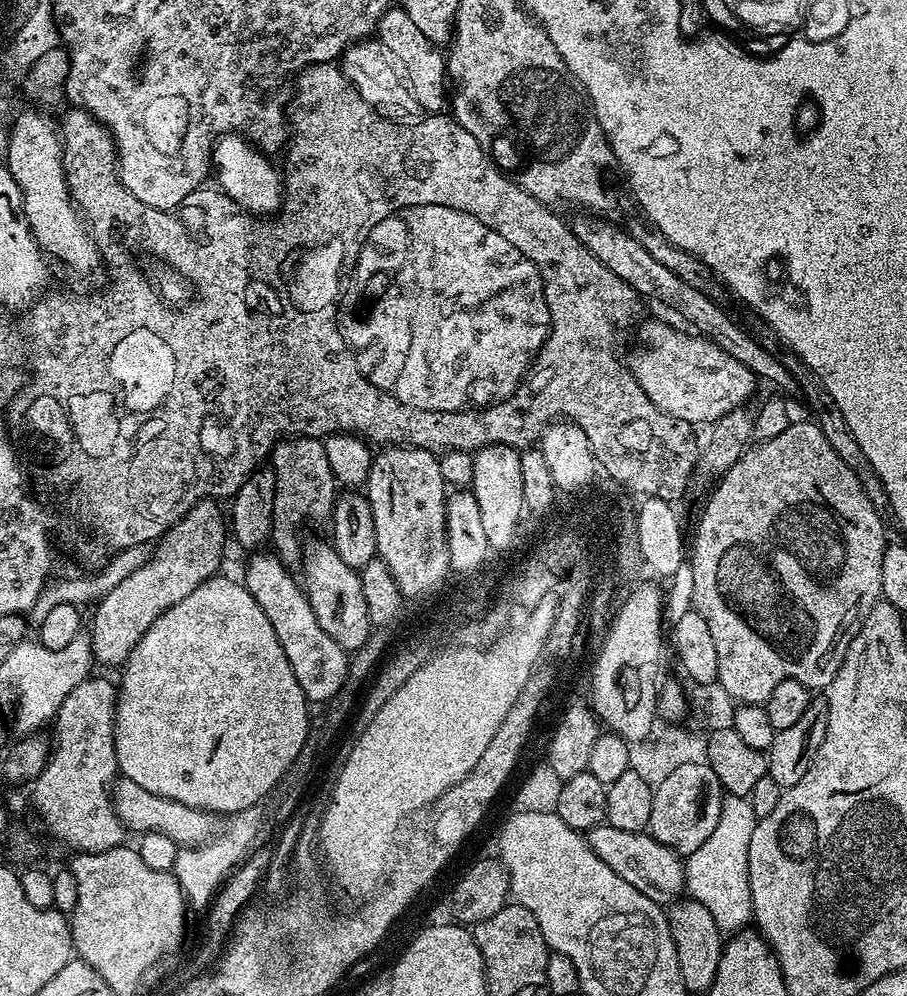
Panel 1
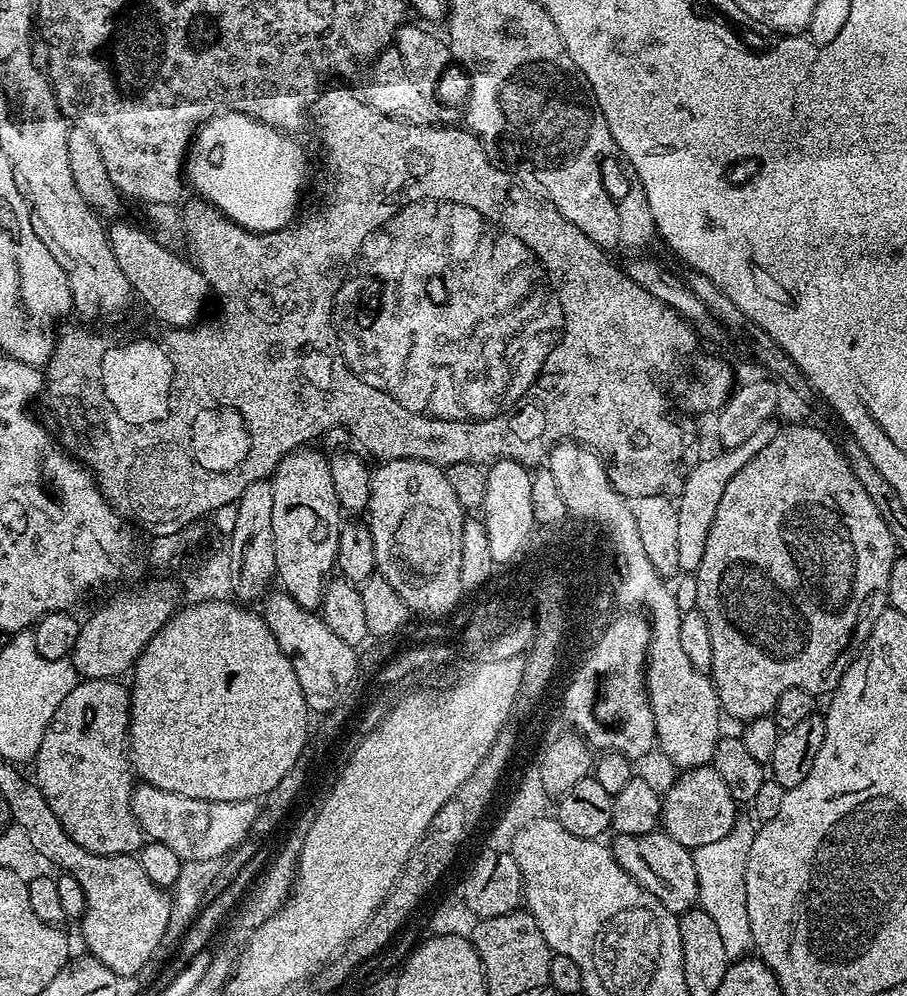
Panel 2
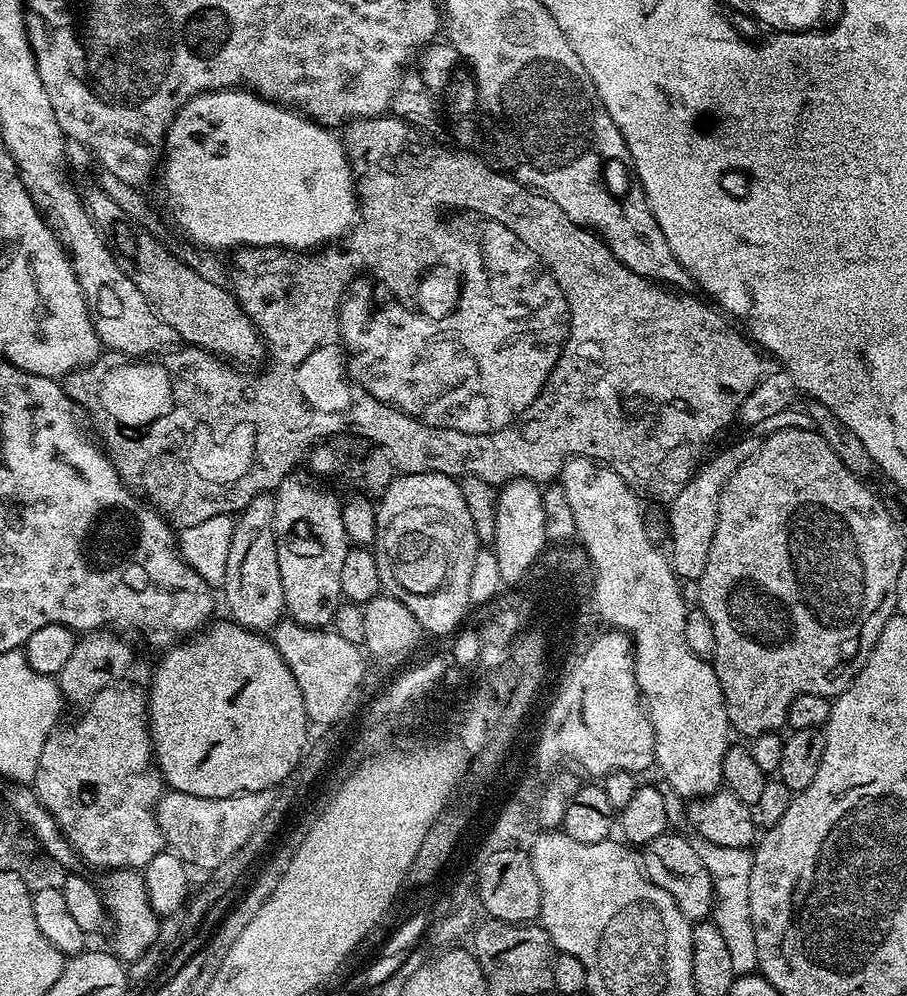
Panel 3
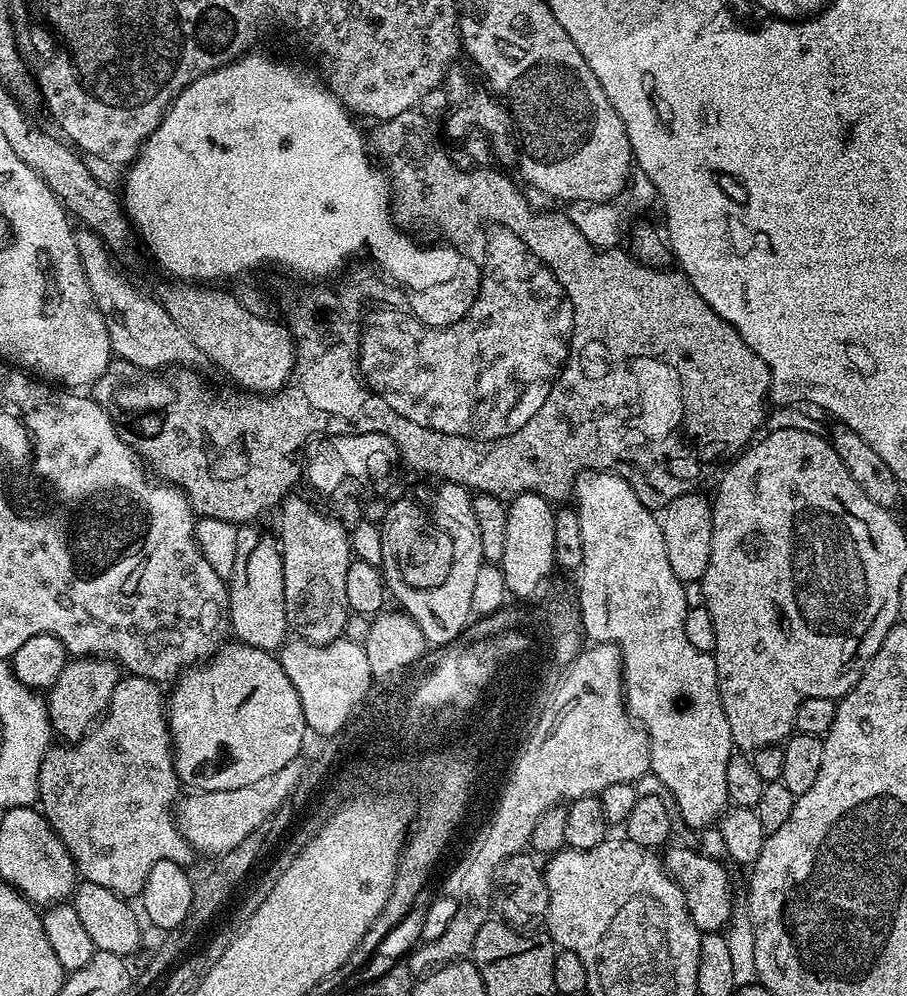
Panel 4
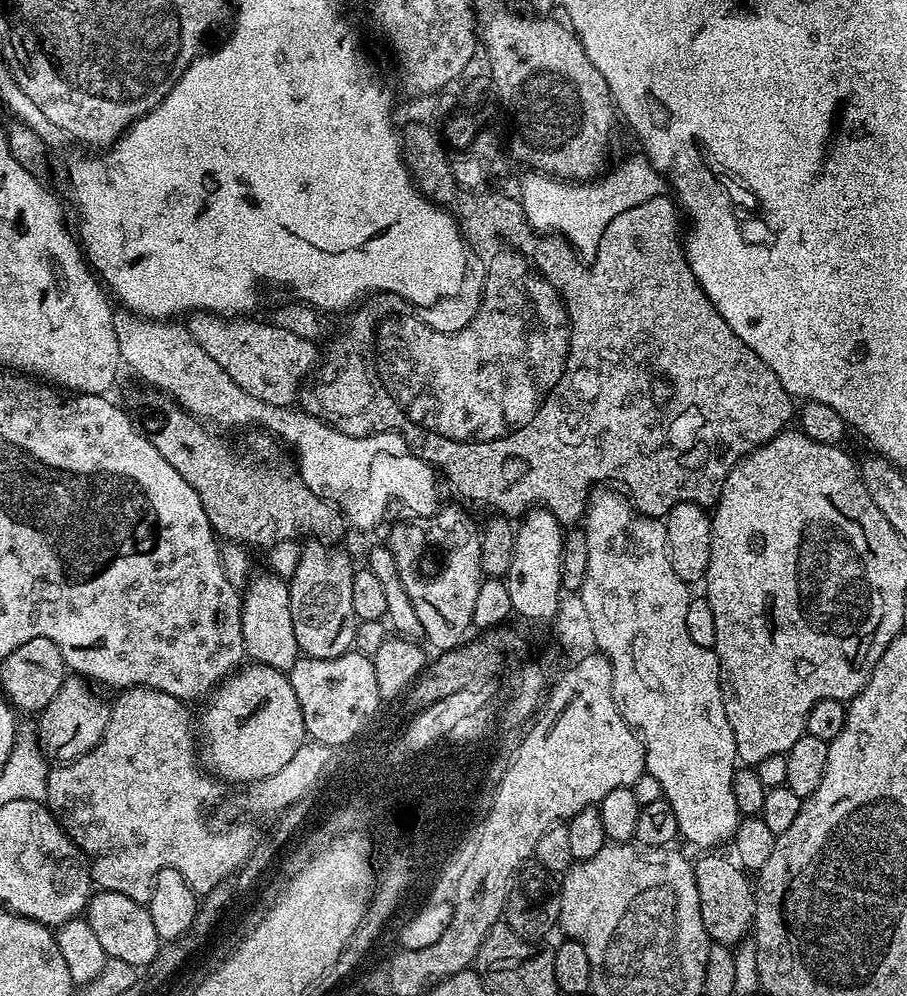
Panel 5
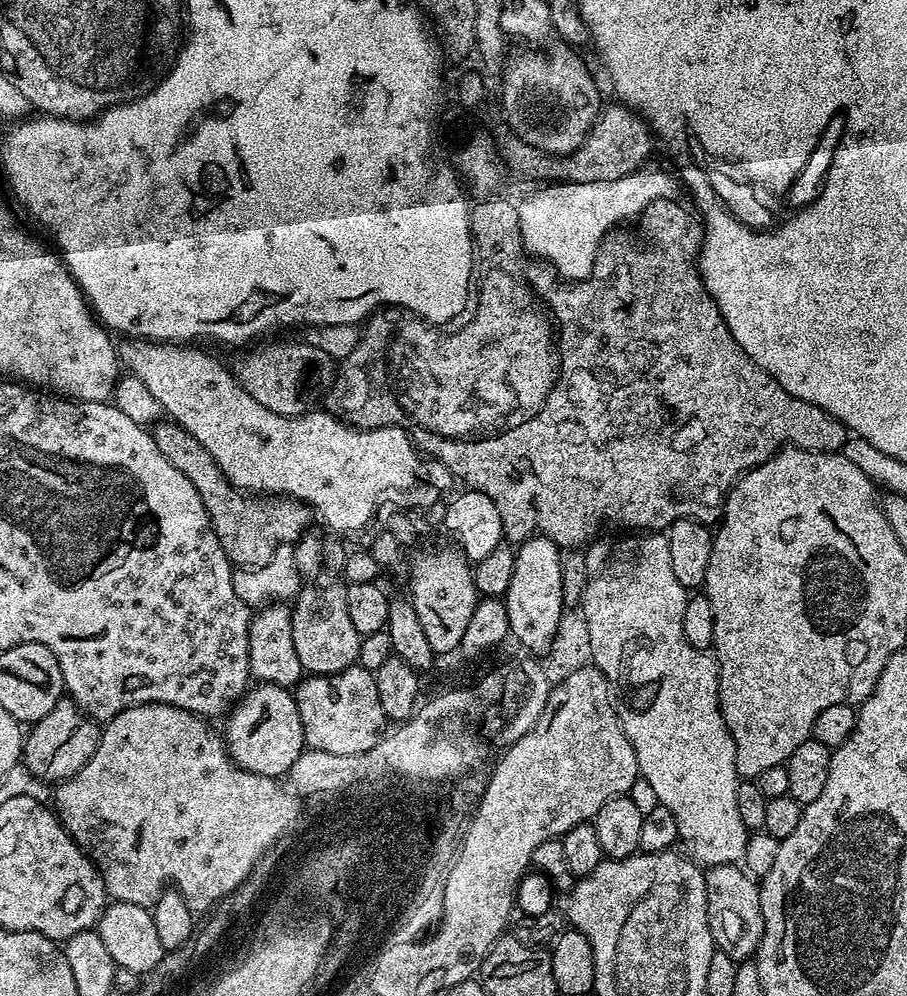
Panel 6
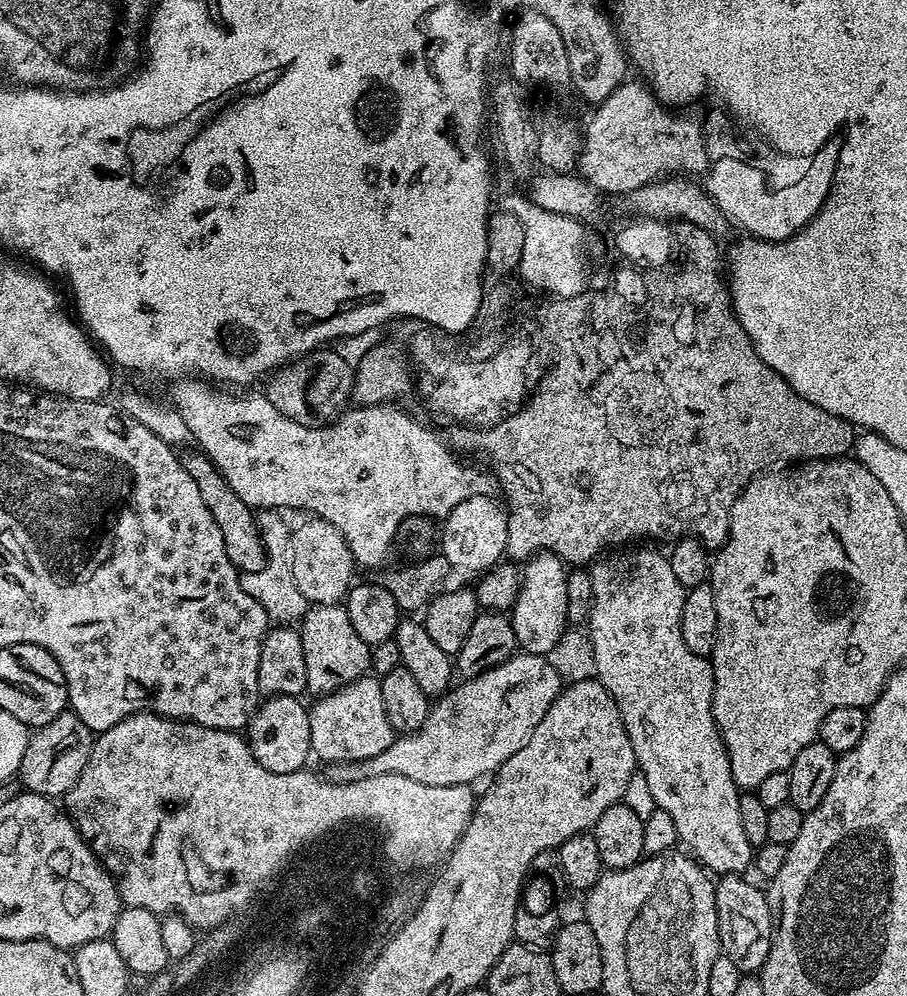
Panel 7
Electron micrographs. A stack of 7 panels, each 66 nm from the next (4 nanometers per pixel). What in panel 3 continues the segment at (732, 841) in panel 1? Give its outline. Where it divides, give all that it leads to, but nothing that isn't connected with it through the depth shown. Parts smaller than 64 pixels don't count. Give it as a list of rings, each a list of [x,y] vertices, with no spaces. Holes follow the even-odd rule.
[[[705,843],[699,849],[702,866],[710,874],[712,883],[711,923],[718,926],[730,953],[730,966],[736,976],[755,973],[760,967],[758,945],[754,939],[754,922],[750,918],[750,870],[752,852],[738,846],[718,846]]]

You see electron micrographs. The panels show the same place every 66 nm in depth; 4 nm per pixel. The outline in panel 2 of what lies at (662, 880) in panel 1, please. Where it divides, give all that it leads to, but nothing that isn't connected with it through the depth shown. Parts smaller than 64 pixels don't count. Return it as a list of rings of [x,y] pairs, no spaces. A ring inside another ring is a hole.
[[[657,830],[650,834],[616,834],[611,837],[610,847],[618,866],[638,882],[666,910],[688,912],[697,907],[700,895],[698,894],[698,874],[694,874],[694,858],[686,846],[674,842],[664,831]]]

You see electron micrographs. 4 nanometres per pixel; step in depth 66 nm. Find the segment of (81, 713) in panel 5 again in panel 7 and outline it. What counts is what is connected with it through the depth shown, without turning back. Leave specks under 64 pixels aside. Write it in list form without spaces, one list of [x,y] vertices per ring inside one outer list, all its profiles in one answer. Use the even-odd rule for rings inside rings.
[[[65,710],[46,726],[35,729],[28,737],[26,754],[22,758],[22,766],[18,780],[29,792],[49,798],[64,798],[78,782],[82,770],[86,770],[88,760],[92,757],[94,733],[88,729],[86,722],[78,718],[75,712]]]

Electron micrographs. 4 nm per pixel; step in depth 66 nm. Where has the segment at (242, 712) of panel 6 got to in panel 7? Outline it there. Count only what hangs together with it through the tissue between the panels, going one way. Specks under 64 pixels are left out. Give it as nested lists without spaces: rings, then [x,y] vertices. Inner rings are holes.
[[[274,696],[265,699],[246,729],[246,739],[254,758],[274,774],[290,774],[301,771],[310,760],[310,718],[308,708],[300,705],[294,696]]]

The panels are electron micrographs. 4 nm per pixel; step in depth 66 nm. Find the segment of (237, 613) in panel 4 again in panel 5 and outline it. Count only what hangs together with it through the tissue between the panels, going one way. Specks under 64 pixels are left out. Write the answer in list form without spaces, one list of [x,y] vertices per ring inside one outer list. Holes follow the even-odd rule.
[[[268,570],[261,576],[253,575],[243,589],[240,609],[242,610],[242,642],[247,659],[270,666],[279,672],[287,673],[288,669],[294,666],[294,662],[301,655],[301,651],[298,646],[298,638],[294,638],[294,622],[290,622],[290,594],[285,577],[273,574]]]

